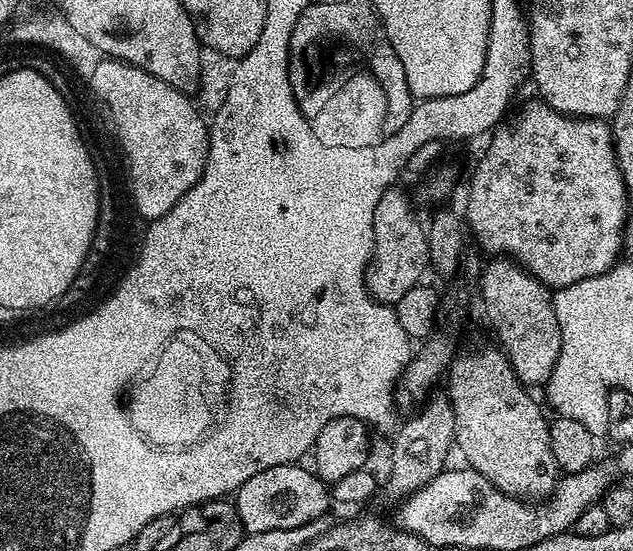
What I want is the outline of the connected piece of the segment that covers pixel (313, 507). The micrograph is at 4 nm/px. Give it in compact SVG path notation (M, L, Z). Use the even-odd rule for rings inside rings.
M305 464L281 465L268 467L248 483L238 488L236 504L240 523L246 533L272 531L276 527L304 527L304 523L312 523L317 517L327 516L326 508L332 505L332 493L325 481L321 481L313 468Z

